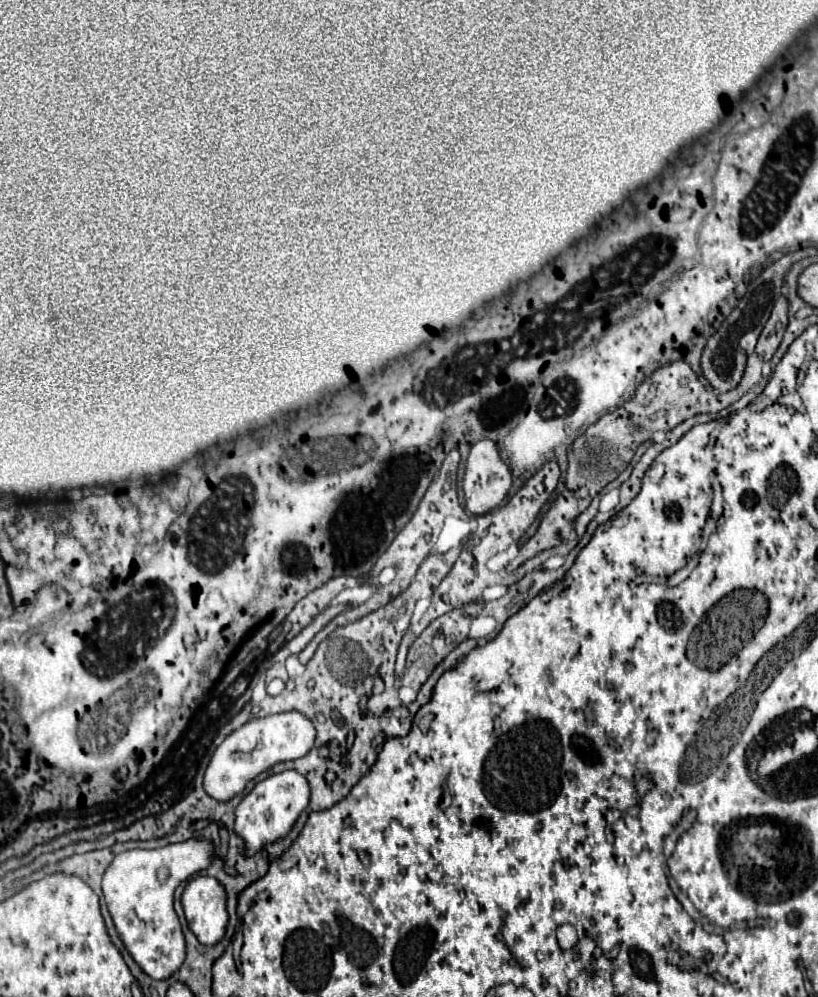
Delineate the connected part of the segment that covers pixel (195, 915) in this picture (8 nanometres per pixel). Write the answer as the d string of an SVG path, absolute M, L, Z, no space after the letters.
M194 877L182 893L182 909L200 943L218 943L228 927L226 891L214 877Z

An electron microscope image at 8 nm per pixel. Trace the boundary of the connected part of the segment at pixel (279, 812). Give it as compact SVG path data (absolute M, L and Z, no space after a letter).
M284 771L256 783L256 787L240 801L240 805L234 811L236 815L234 833L240 839L244 839L244 855L252 857L266 845L286 837L294 827L296 819L300 817L300 813L308 807L308 799L310 799L308 781L298 771Z

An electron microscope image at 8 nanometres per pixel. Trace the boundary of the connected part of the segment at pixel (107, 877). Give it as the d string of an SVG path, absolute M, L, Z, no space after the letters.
M190 839L152 851L134 849L118 853L104 873L102 893L118 937L138 967L156 981L174 975L186 957L184 935L172 907L174 889L192 873L210 867L210 863L212 845L206 839Z

